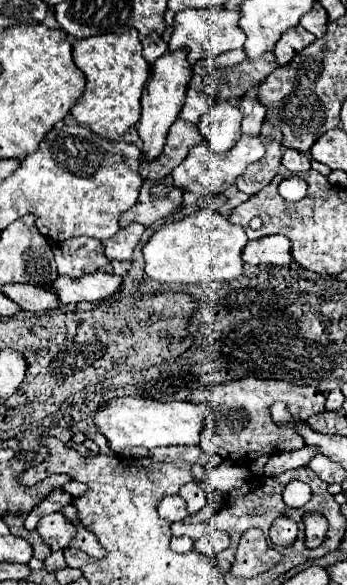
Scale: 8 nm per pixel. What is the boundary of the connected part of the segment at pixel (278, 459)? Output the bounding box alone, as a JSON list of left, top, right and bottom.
[263,448,315,476]

